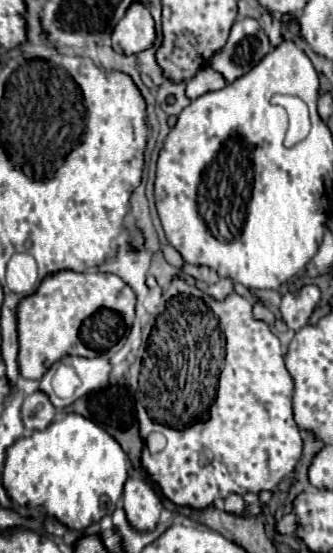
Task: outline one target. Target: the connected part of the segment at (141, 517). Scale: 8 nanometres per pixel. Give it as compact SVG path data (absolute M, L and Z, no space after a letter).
M127 479L123 489L123 509L135 531L153 531L157 527L163 503L147 479Z

